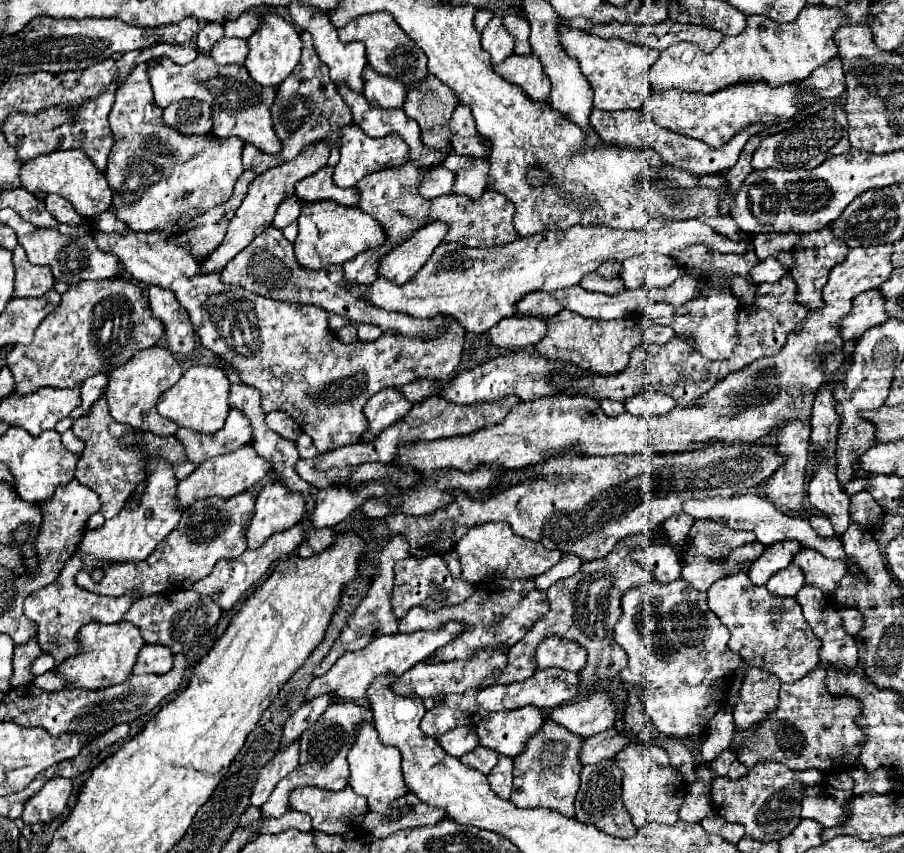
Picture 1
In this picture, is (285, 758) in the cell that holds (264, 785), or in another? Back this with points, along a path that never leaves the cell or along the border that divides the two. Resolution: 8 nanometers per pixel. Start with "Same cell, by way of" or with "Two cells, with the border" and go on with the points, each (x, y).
Same cell, by way of (276, 766)

